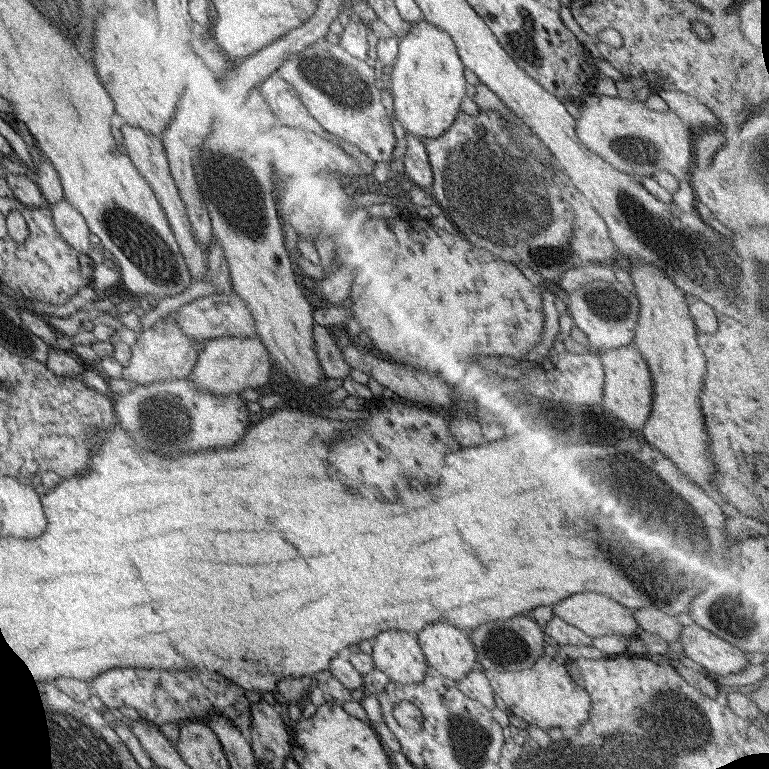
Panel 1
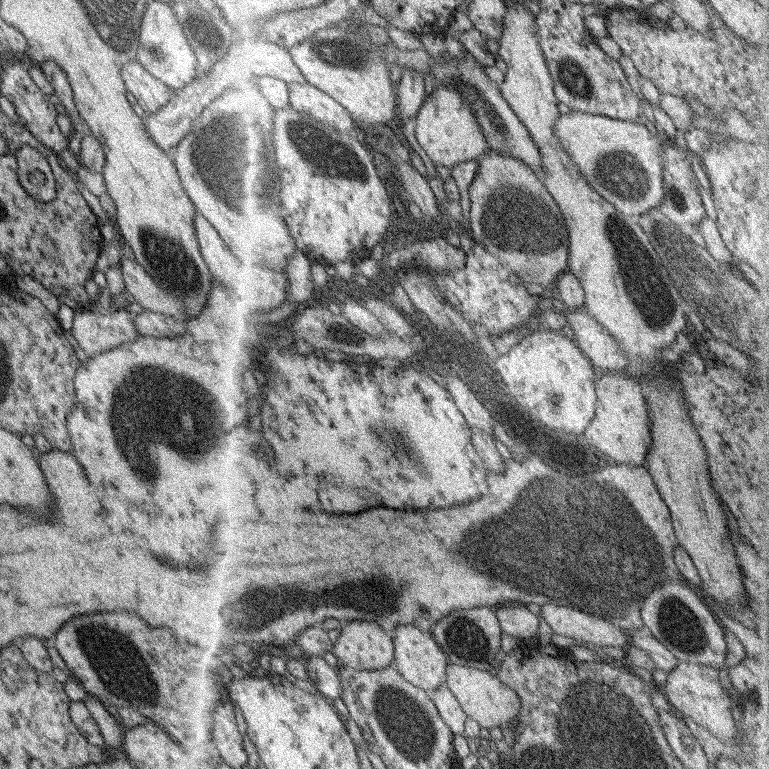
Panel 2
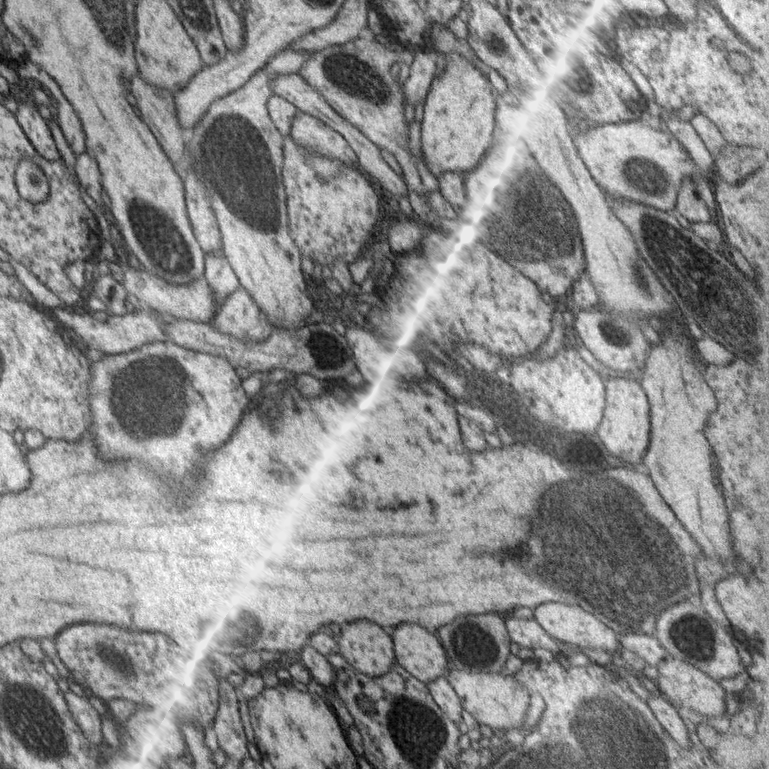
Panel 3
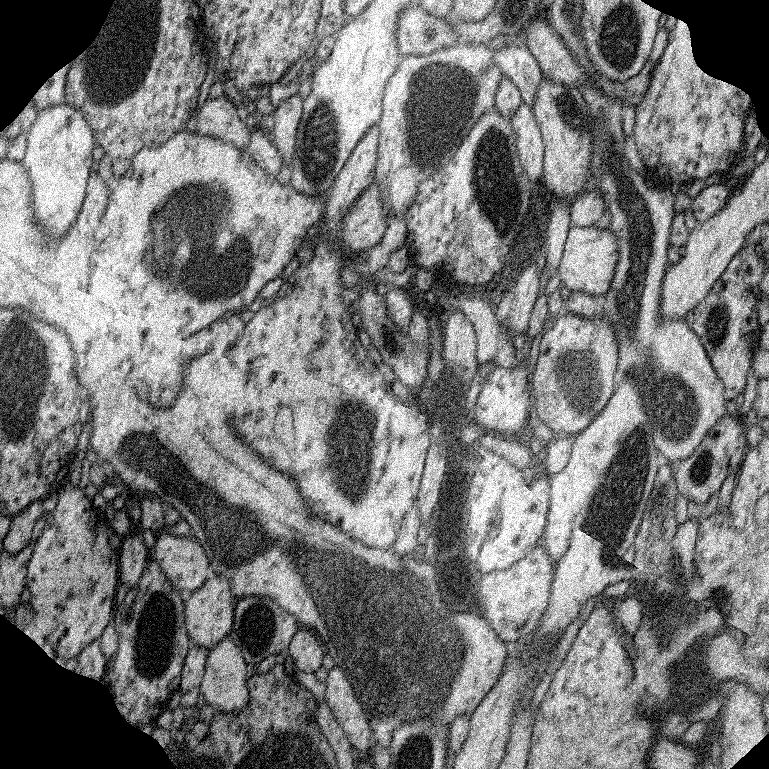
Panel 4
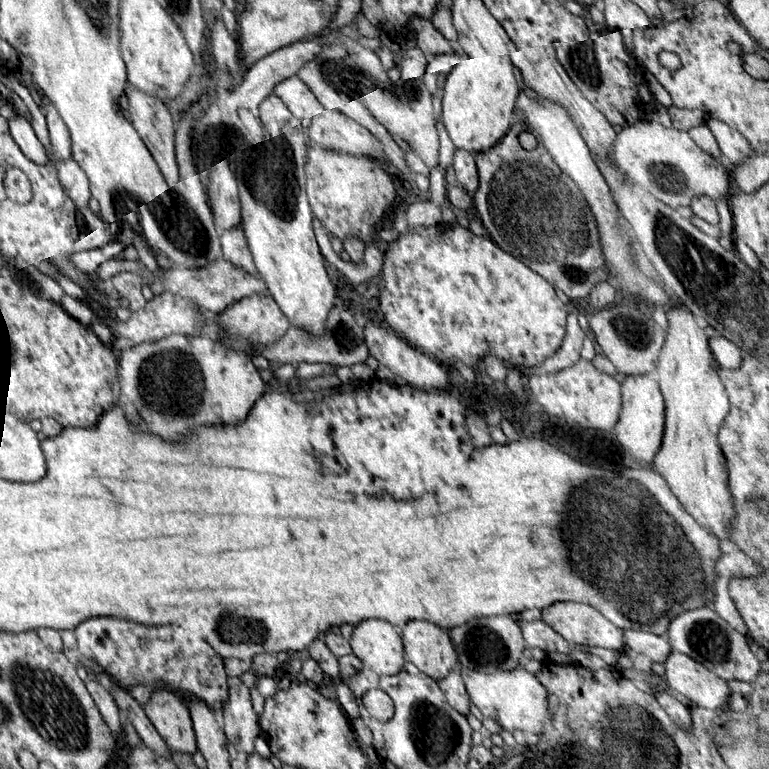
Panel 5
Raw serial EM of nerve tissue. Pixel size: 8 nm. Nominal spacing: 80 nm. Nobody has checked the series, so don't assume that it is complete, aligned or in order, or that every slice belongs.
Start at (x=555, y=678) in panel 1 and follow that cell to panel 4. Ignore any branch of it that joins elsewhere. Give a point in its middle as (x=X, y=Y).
(x=224, y=687)

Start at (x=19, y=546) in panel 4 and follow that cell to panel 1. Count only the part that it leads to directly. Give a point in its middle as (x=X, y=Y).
(x=272, y=741)

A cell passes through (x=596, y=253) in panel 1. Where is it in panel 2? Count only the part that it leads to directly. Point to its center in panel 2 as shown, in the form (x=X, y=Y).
(x=513, y=215)

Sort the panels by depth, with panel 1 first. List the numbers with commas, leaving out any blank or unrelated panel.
1, 5, 3, 2, 4

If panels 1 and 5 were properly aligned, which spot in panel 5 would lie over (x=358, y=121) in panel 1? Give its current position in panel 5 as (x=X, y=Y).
(x=409, y=119)

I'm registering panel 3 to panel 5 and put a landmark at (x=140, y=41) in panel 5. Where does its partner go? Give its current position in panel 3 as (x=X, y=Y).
(x=151, y=41)

